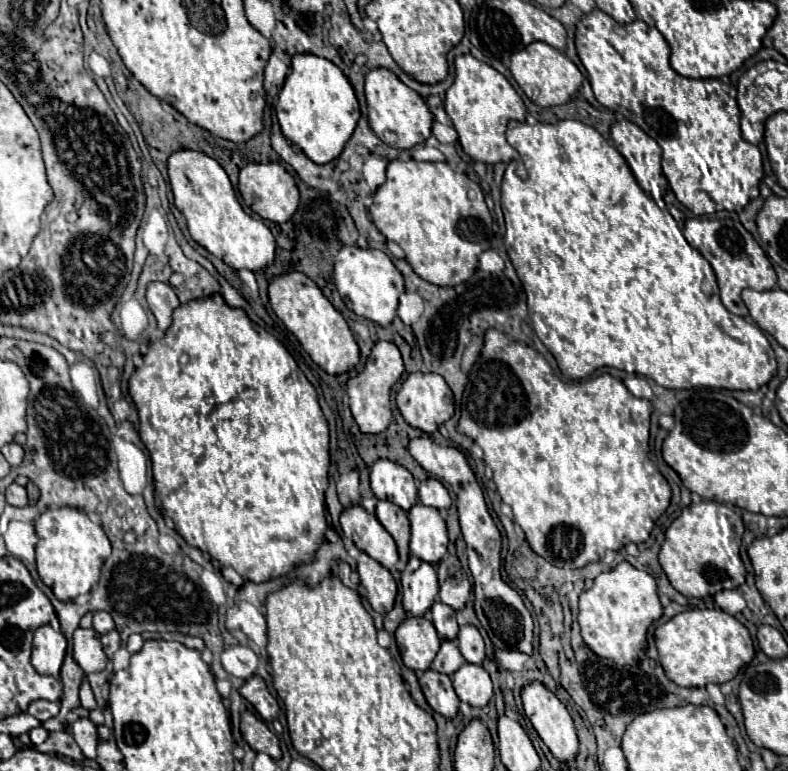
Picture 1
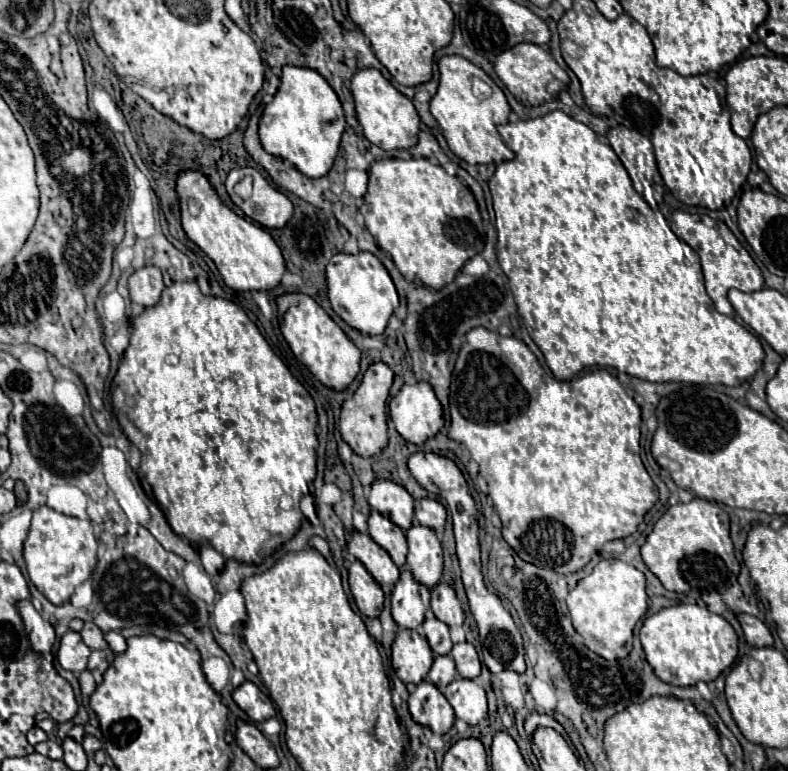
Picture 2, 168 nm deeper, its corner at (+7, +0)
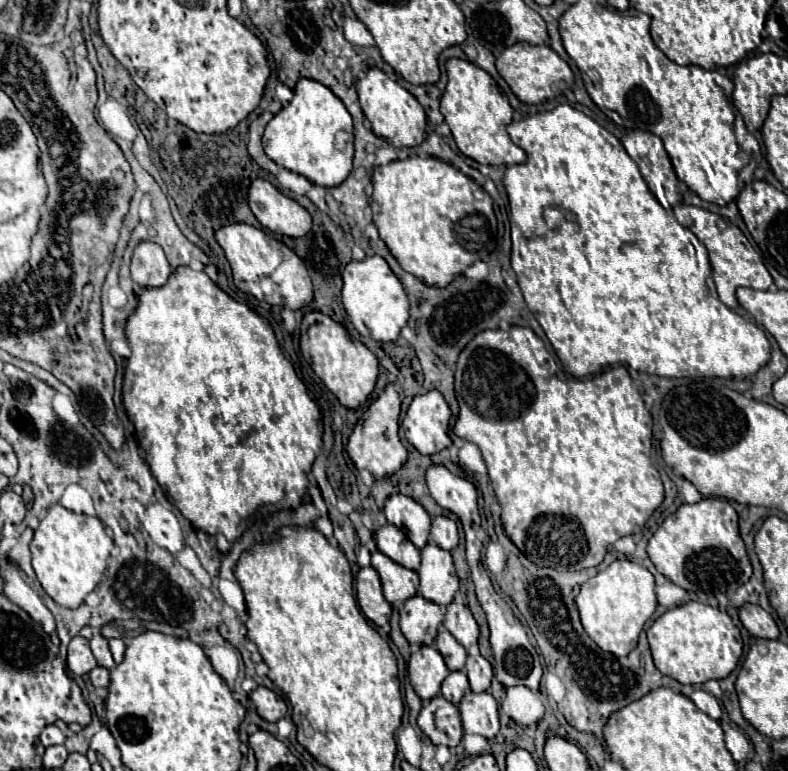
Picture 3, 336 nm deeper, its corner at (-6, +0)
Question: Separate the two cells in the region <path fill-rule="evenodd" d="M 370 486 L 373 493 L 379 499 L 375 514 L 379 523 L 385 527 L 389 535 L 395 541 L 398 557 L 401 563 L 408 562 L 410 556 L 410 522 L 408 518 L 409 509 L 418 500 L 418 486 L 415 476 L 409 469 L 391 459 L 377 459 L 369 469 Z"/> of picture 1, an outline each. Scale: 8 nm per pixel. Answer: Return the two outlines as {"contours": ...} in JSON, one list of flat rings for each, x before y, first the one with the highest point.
{"contours":[[[377,459,369,469,370,486,379,500,391,501,409,512,418,500,418,486,409,469,391,459]],[[379,500,375,514,395,541,401,563,408,562,410,556,410,522,408,512,391,501]]]}

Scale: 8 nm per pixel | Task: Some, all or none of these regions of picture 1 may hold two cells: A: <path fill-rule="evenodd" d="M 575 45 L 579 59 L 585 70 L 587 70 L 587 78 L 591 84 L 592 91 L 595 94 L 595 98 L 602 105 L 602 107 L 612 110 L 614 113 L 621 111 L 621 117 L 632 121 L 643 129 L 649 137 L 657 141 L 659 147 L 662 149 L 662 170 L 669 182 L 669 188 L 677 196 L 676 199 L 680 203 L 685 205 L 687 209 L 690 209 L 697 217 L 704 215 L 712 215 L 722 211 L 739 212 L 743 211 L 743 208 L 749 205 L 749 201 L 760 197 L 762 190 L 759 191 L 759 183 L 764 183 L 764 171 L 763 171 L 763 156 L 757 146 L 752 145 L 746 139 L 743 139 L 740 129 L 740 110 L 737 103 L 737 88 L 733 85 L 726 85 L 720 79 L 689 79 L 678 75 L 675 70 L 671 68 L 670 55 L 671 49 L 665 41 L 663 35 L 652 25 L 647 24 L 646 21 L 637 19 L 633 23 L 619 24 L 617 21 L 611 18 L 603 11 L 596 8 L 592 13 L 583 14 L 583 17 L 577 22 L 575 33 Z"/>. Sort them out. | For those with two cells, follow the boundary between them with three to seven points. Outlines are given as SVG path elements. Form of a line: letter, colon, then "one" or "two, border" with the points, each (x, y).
A: one

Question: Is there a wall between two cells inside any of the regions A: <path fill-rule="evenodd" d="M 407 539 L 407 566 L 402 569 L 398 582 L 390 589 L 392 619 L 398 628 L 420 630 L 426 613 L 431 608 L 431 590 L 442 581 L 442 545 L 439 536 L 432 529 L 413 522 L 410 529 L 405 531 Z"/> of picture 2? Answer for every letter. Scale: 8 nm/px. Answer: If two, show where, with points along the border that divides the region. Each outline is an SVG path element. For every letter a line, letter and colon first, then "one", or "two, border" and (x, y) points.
A: two, border (405, 569), (416, 581), (430, 590)

